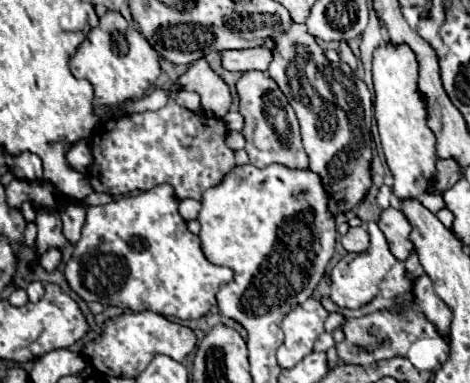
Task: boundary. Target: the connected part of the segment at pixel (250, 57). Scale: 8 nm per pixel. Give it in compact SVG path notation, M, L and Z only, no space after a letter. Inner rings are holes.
M251 47L241 51L225 51L223 67L227 71L267 71L273 61L273 49L269 47Z

